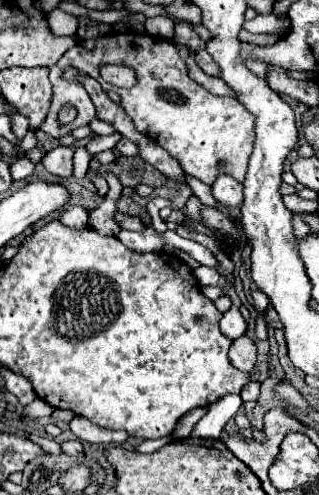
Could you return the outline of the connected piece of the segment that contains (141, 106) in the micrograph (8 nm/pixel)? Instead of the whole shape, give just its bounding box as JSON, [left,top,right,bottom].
[38,31,252,185]

